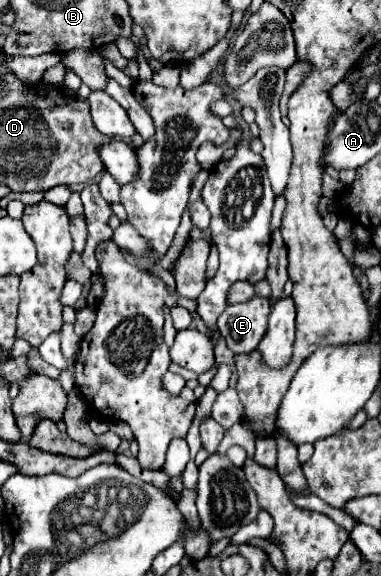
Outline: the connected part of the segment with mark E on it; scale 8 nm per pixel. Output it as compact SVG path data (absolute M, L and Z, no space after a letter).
M254 295L246 303L236 303L224 309L218 317L218 331L234 353L250 353L258 347L266 333L270 301Z

